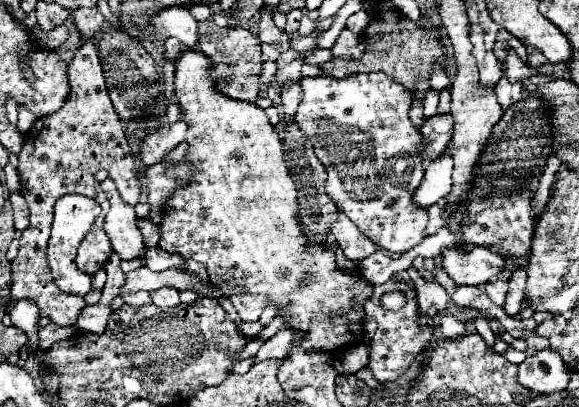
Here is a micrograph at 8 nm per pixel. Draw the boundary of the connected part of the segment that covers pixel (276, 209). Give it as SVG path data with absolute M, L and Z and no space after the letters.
M183 52L181 58L177 60L177 72L175 72L175 96L177 96L177 104L183 112L181 120L185 124L189 124L189 130L185 134L185 142L189 144L189 150L185 154L185 158L173 166L167 168L165 176L169 178L181 178L185 180L183 186L177 186L175 192L171 194L171 198L165 202L165 206L161 208L163 212L163 220L159 224L159 232L161 232L161 240L159 240L159 248L163 248L165 252L169 254L179 254L183 256L185 260L197 260L201 264L205 264L207 272L209 272L209 278L211 282L217 282L225 296L229 298L233 306L237 308L239 318L243 322L256 322L258 316L261 316L263 308L273 302L275 308L279 310L279 314L285 320L285 326L289 330L297 330L301 334L305 334L301 340L297 338L297 346L301 346L305 352L341 352L345 348L351 348L353 344L361 342L363 340L363 318L365 318L365 312L363 312L363 300L367 300L367 296L371 296L371 288L373 284L367 282L365 276L357 274L357 272L341 272L335 264L335 250L327 248L327 240L313 240L311 236L307 236L305 230L301 230L301 216L299 216L299 202L297 202L297 188L287 172L287 166L285 166L285 160L283 160L283 146L279 142L279 136L277 132L273 130L267 114L257 106L257 104L249 104L249 102L239 102L239 100L233 100L233 98L227 98L223 96L221 92L215 92L213 88L213 82L209 80L209 66L211 66L211 60L205 56L205 54L199 54L199 52Z

